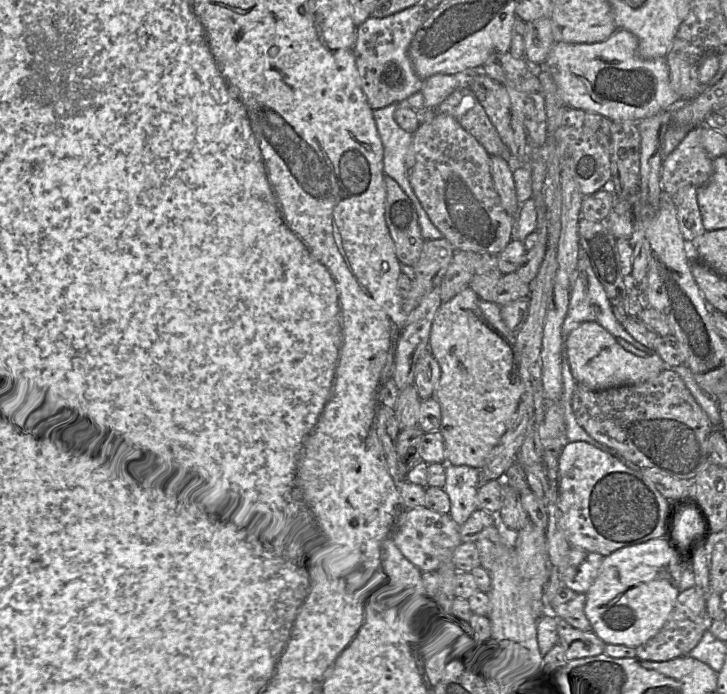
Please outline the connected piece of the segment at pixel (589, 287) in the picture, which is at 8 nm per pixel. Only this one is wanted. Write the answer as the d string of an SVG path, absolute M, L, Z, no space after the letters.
M576 268L568 310L562 324L563 344L575 328L589 321L598 323L615 338L622 338L638 350L648 354L656 353L636 341L615 319L606 292L591 269L586 268L579 272Z

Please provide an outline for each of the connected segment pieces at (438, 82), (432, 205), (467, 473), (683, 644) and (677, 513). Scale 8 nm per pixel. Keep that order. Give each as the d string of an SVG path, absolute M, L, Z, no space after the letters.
M465 70L457 74L434 74L424 79L421 88L424 96L424 108L436 109L455 89L461 86L469 87L469 77L476 71L482 70Z
M437 111L432 117L430 117L430 119L422 119L417 130L413 133L413 141L408 153L406 154L405 166L407 179L432 223L442 233L443 237L451 243L455 250L474 253L499 254L512 239L516 216L508 214L501 204L500 196L495 189L491 175L490 157L491 156L487 153L485 148L474 136L467 132L454 117L443 112Z
M445 466L445 486L450 501L449 516L461 527L477 510L479 469L469 466Z
M693 586L679 592L673 610L659 632L635 648L635 658L641 661L663 662L687 655L700 641L704 632L705 595Z
M690 499L674 502L668 512L669 532L683 562L687 562L695 547L708 538L710 527L704 514Z

